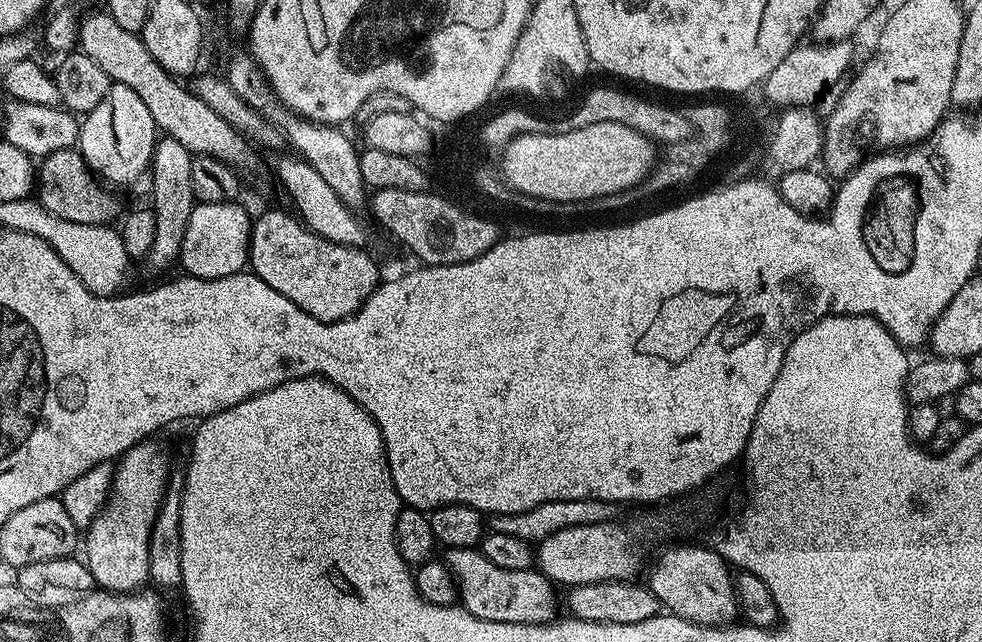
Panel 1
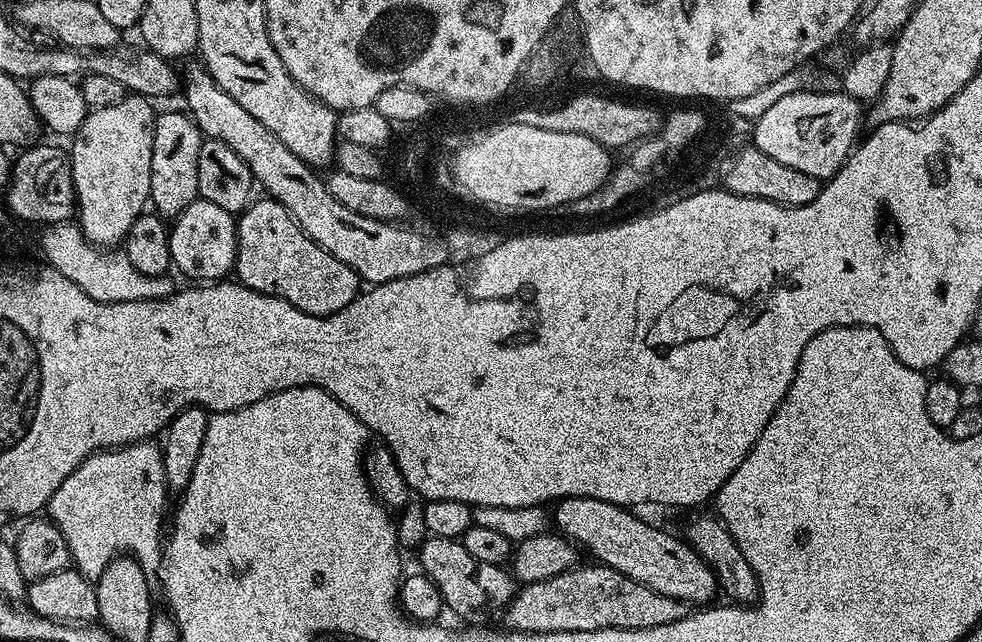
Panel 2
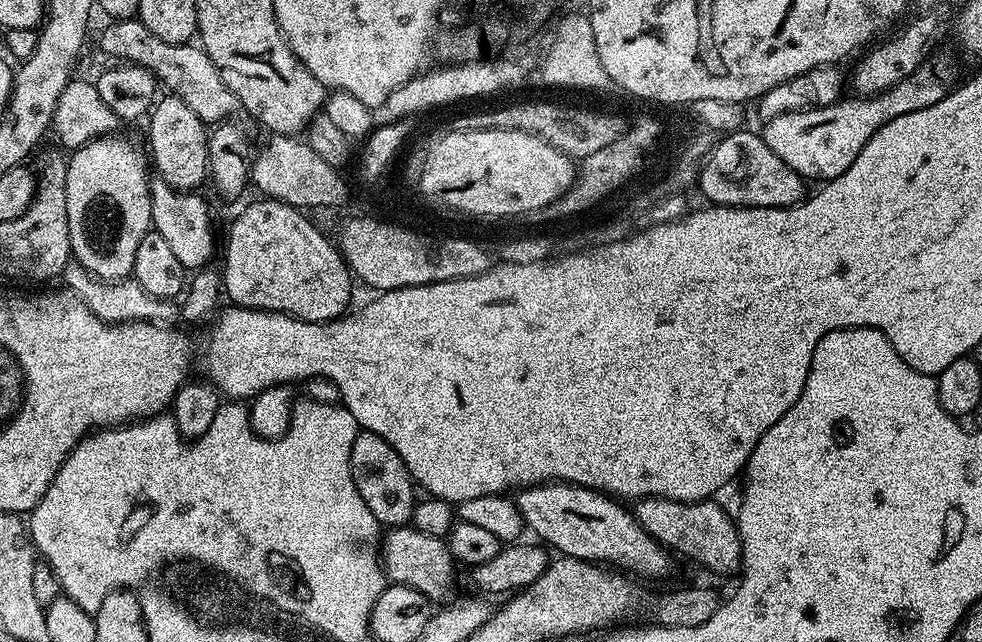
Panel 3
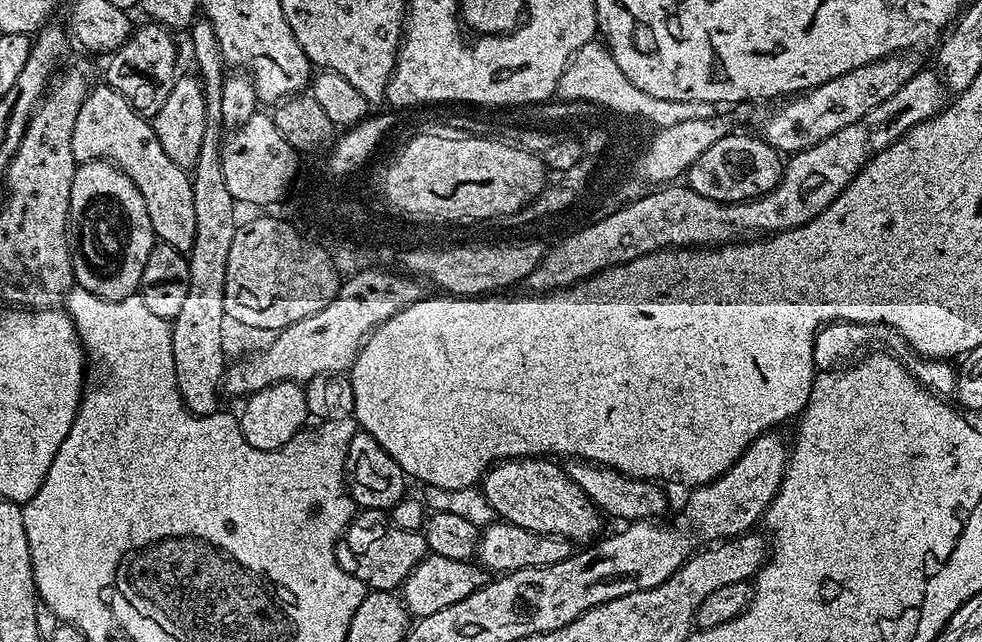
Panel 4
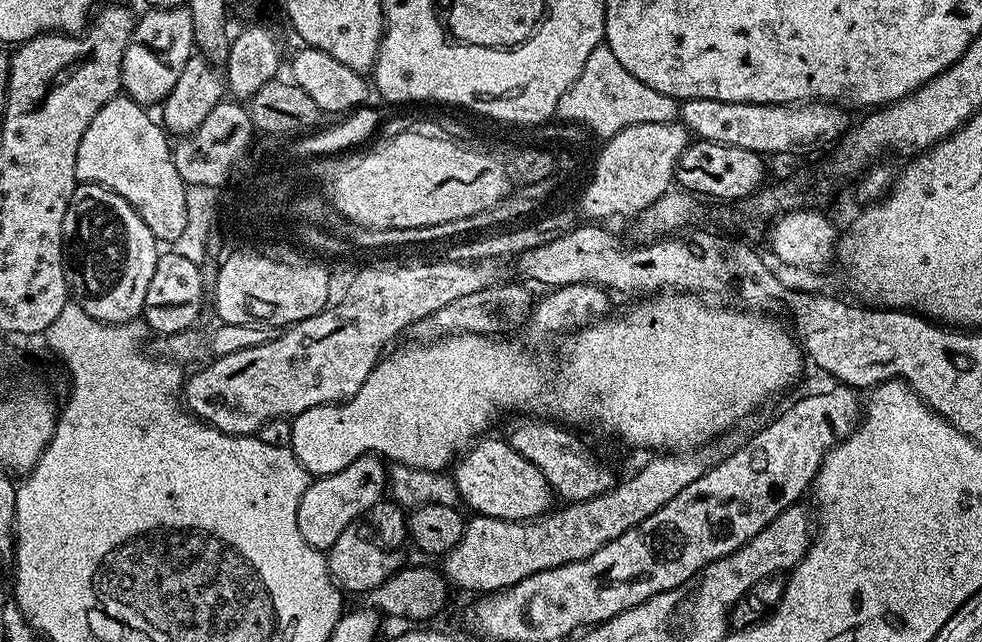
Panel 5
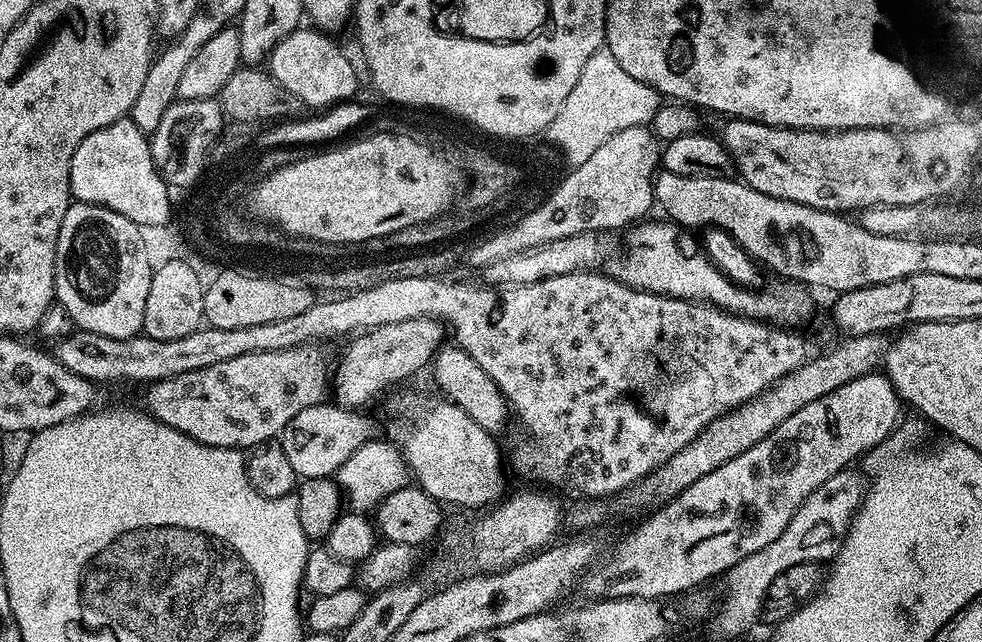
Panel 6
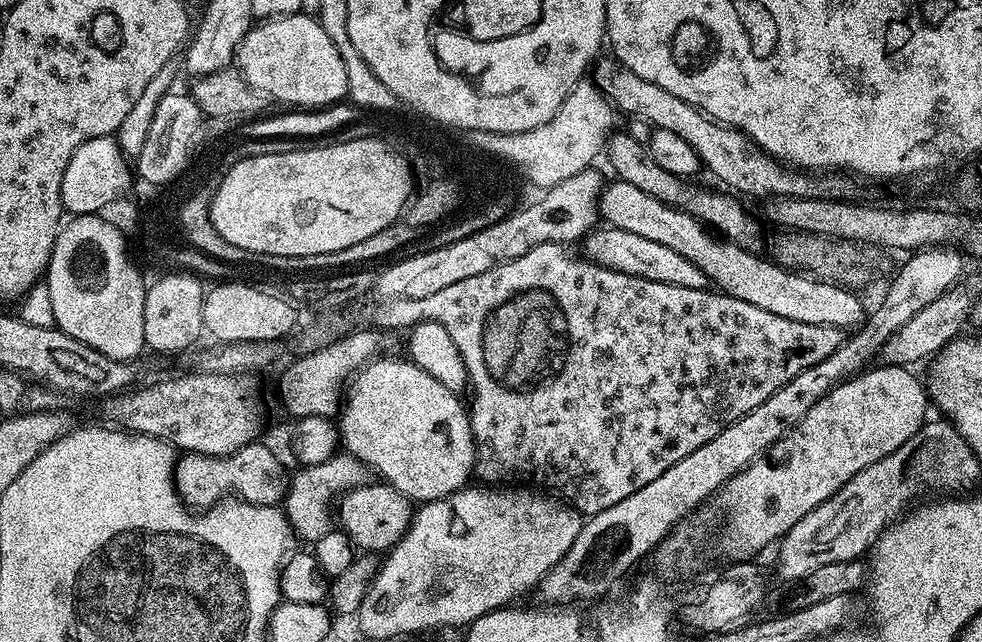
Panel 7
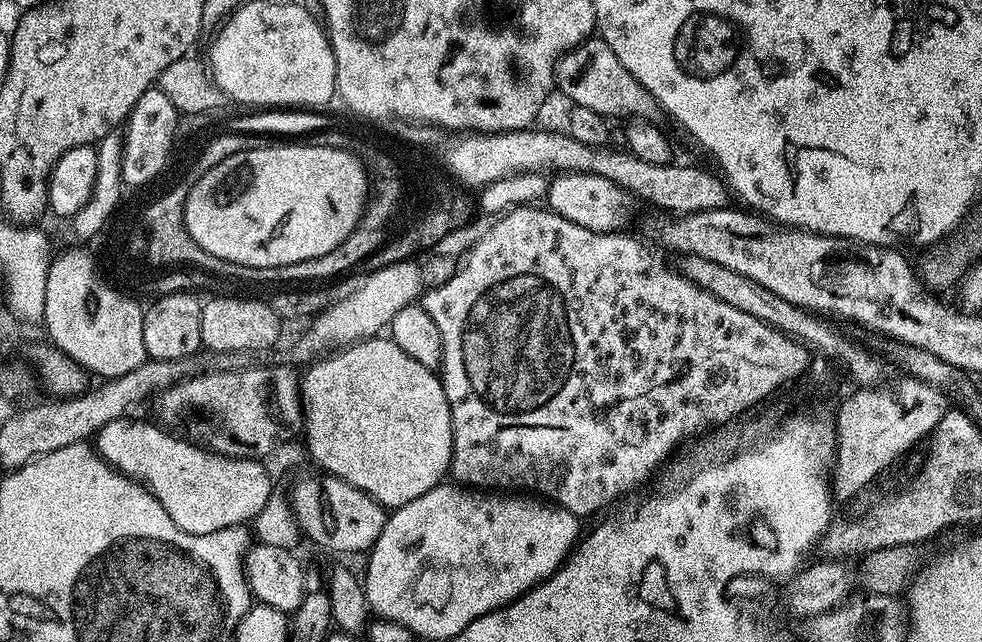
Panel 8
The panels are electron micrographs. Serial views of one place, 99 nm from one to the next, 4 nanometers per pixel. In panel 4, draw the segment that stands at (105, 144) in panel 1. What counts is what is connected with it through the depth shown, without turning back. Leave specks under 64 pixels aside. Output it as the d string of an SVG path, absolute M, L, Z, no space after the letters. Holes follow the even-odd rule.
M107 160L79 165L74 174L74 186L70 186L68 211L68 246L75 283L102 300L137 295L153 243L146 202L126 173Z

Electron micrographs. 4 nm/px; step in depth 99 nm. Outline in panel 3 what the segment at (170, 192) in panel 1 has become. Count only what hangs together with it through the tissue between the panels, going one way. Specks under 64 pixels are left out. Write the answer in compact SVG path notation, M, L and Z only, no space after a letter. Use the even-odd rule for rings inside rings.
M164 94L157 99L148 124L148 144L152 147L150 160L154 172L178 192L191 193L200 183L208 180L209 129L177 96ZM152 120L152 121L151 121ZM149 123L149 124L148 124ZM153 160L153 161L152 161ZM156 163L156 168L155 164Z

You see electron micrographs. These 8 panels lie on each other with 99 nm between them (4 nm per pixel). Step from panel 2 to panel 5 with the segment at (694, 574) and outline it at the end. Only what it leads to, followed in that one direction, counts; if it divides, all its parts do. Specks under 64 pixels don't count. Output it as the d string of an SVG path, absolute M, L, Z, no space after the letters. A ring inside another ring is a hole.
M477 439L455 461L454 479L461 501L468 503L473 508L473 513L490 518L534 520L545 515L553 507L554 493L549 488L542 470L538 470L534 462L522 458L518 450L509 446L507 439L488 439Z

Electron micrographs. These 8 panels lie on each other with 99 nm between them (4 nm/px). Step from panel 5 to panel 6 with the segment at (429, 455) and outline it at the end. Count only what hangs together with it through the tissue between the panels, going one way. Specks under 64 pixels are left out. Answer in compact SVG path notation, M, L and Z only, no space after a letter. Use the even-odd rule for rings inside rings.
M332 402L311 404L296 414L283 428L278 439L297 477L304 480L331 477L360 446L368 442L373 435L372 424L359 415L362 415L359 411Z

